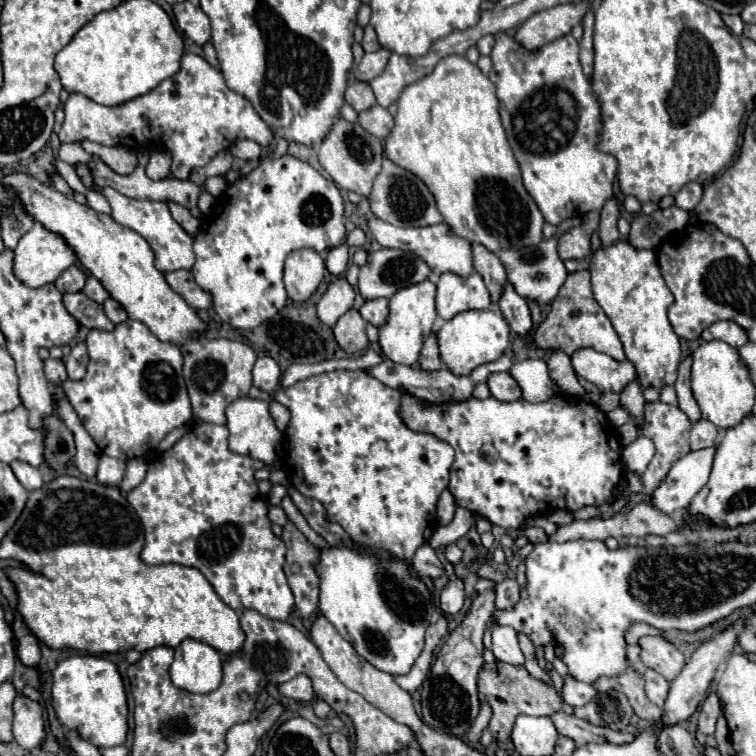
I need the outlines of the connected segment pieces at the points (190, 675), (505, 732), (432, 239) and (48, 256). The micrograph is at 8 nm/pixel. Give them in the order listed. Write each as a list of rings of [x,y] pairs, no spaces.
[[[186,638],[176,648],[170,678],[182,690],[208,694],[222,682],[222,658],[212,646]]]
[[[492,662],[484,664],[478,674],[478,690],[480,698],[488,700],[492,706],[492,720],[488,728],[492,730],[494,738],[498,742],[506,742],[510,738],[514,720],[518,714],[530,714],[530,716],[550,716],[552,712],[562,710],[562,698],[556,694],[556,690],[536,678],[532,678],[526,668],[518,668],[506,662]]]
[[[370,218],[368,228],[374,236],[374,240],[384,246],[384,248],[398,248],[398,250],[408,250],[414,252],[416,256],[420,256],[430,268],[434,276],[440,276],[444,272],[454,272],[458,276],[468,276],[474,272],[472,266],[472,246],[468,240],[464,240],[462,236],[452,234],[452,230],[448,228],[448,224],[436,224],[436,226],[424,226],[424,228],[396,228],[380,218]]]
[[[38,222],[34,224],[34,228],[30,232],[26,232],[20,238],[18,246],[14,248],[14,274],[20,282],[24,282],[30,288],[40,288],[40,286],[52,284],[74,262],[76,262],[76,256],[70,250],[70,246],[64,242],[64,238],[54,232],[48,232]]]

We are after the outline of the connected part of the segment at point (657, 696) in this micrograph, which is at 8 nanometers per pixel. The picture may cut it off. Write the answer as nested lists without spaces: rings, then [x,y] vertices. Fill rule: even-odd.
[[[646,668],[642,670],[642,676],[644,676],[644,686],[646,686],[646,696],[656,704],[656,706],[662,706],[666,696],[668,696],[668,688],[670,688],[670,682],[660,676],[658,672]]]

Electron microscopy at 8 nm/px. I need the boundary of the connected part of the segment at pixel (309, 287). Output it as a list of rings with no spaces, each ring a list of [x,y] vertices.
[[[300,248],[288,254],[284,262],[284,286],[294,302],[306,302],[324,278],[326,266],[316,250]]]

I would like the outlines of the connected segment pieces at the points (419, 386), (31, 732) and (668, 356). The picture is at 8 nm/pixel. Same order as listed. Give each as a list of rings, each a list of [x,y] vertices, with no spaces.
[[[502,354],[502,358],[494,360],[494,362],[488,362],[488,364],[482,364],[478,368],[474,368],[468,376],[456,376],[452,374],[448,368],[440,368],[436,372],[424,372],[422,368],[412,368],[412,366],[402,366],[402,364],[396,364],[388,358],[384,358],[378,366],[372,366],[370,368],[370,376],[380,380],[384,386],[388,388],[394,388],[394,390],[404,390],[420,400],[426,400],[426,402],[432,402],[432,404],[442,404],[442,402],[458,402],[458,400],[466,400],[470,394],[472,394],[472,386],[478,384],[478,382],[486,382],[488,374],[492,372],[506,372],[510,370],[512,366],[512,356],[510,354]]]
[[[18,694],[12,704],[12,710],[14,710],[14,740],[26,750],[40,746],[46,736],[40,704]]]
[[[620,238],[612,246],[600,246],[588,258],[592,292],[600,308],[610,318],[618,332],[626,358],[634,362],[646,402],[656,402],[658,392],[666,384],[674,384],[680,364],[680,338],[668,322],[668,306],[674,296],[660,276],[654,250],[638,250],[628,240]]]

